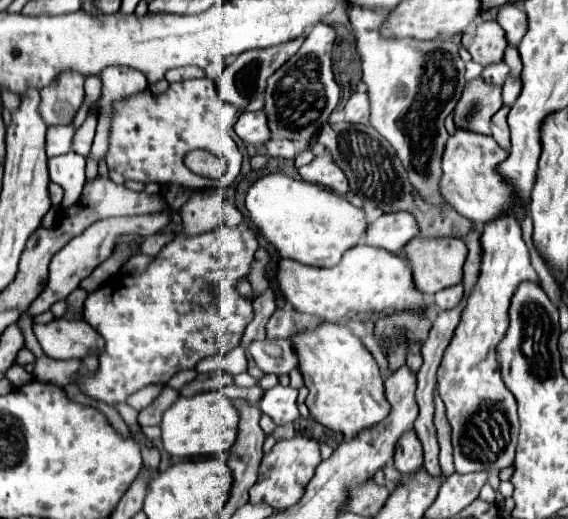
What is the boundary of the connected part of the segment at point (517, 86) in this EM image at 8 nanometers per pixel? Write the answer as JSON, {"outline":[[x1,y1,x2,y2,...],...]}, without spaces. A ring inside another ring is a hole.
{"outline":[[507,77,505,85,503,85,503,103,511,107,511,105,513,105,513,101,517,99,519,91,521,91,521,81,519,81,519,79,517,79,517,81,513,81,511,77]]}

